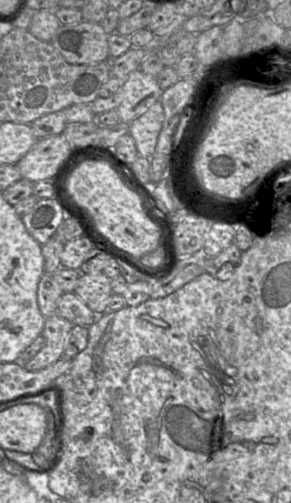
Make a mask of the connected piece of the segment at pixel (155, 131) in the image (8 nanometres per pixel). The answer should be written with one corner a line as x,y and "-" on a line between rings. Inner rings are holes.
160,101
154,103
128,126
128,133
134,138
138,154
152,157
164,122
164,109

